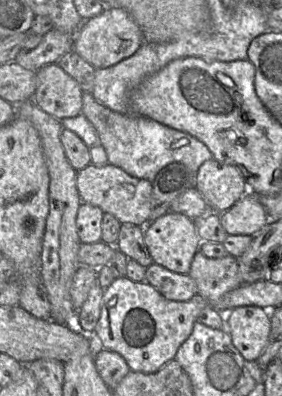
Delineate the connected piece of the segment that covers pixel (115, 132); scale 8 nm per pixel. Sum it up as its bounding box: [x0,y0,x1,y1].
[61,92,213,182]

